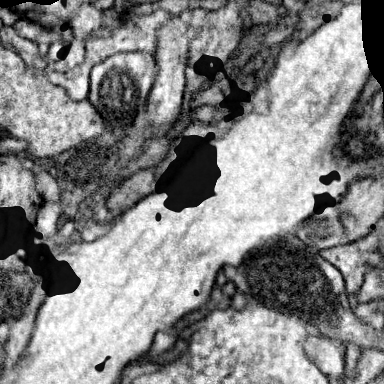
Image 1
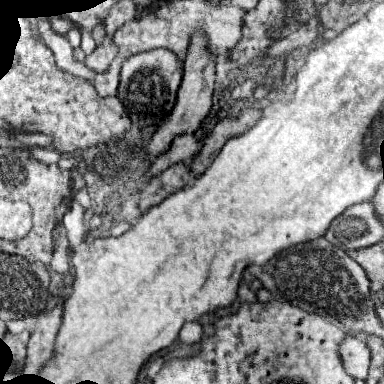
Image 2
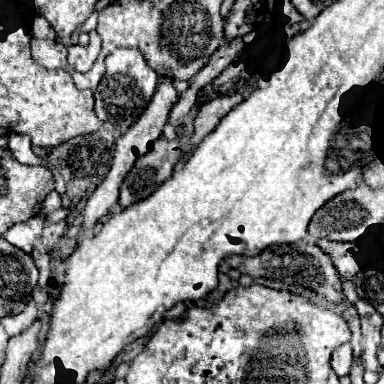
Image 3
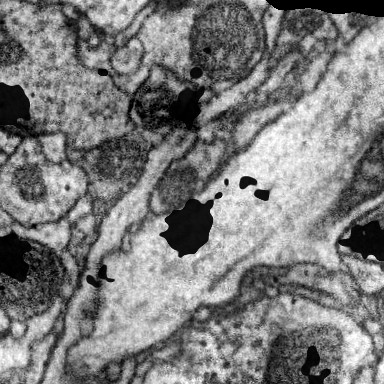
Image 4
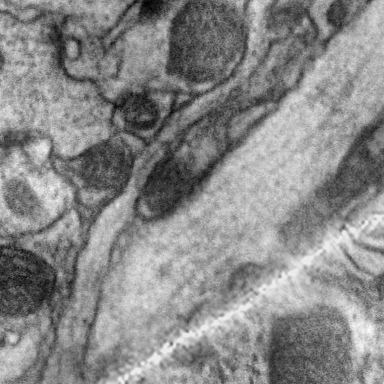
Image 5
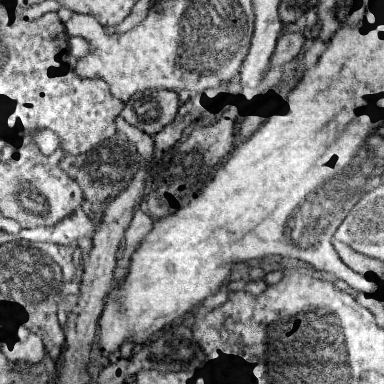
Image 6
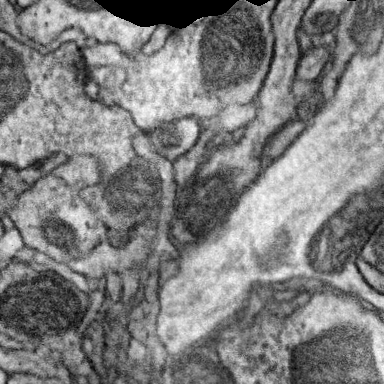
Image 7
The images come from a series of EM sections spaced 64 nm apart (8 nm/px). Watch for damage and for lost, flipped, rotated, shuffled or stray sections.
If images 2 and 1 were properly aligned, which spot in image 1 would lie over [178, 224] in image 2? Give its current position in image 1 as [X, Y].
[151, 228]

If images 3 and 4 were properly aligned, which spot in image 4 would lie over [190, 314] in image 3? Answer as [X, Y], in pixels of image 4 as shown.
[213, 324]

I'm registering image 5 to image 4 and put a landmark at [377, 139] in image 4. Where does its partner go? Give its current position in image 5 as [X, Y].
[361, 134]

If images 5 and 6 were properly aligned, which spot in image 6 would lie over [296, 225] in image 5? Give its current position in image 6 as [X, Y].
[301, 220]

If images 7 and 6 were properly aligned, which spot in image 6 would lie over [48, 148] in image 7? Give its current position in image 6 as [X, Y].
[27, 118]

